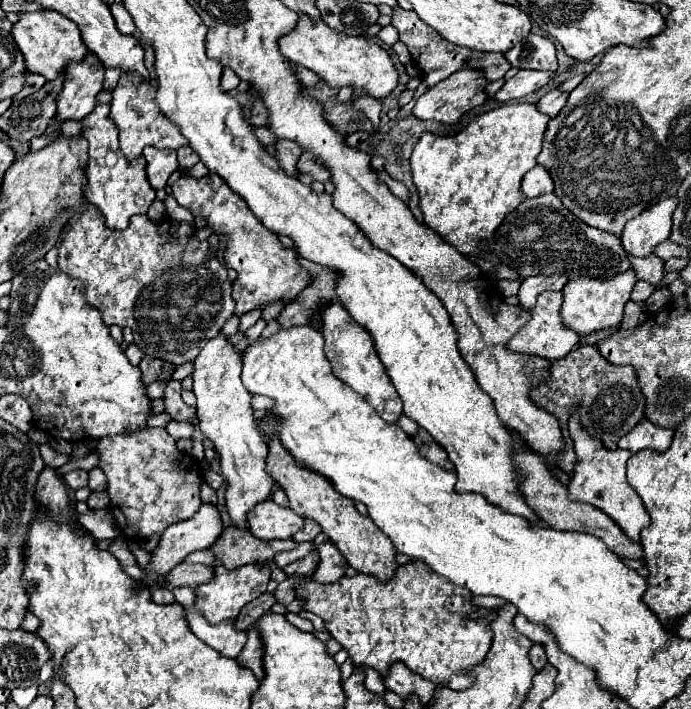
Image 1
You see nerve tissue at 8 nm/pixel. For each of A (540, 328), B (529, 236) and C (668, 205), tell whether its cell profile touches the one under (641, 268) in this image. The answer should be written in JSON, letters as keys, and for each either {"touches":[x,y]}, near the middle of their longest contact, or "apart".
{"A":"apart","B":{"touches":[629,261]},"C":{"touches":[639,257]}}

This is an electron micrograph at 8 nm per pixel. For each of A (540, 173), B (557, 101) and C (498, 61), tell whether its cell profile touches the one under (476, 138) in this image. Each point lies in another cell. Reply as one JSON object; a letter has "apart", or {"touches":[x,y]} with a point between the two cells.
{"A":{"touches":[521,181]},"B":{"touches":[543,111]},"C":"apart"}

